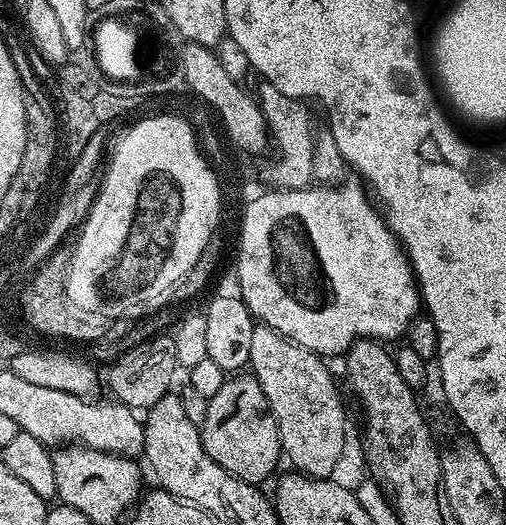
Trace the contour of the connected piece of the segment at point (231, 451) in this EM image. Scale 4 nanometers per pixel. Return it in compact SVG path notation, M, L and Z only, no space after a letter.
M231 375L224 380L221 391L209 398L209 415L205 415L201 432L209 459L250 485L262 486L281 462L279 428L267 406L265 391L253 375Z

